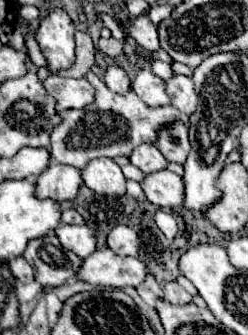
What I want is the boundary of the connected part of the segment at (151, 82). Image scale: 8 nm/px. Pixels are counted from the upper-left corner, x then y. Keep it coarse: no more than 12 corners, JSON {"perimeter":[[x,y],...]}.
{"perimeter":[[150,67],[136,73],[134,93],[148,105],[170,105],[166,83]]}

